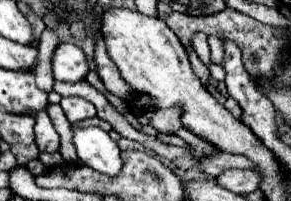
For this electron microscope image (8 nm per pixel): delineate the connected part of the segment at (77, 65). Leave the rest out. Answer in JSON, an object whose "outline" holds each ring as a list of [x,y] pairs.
{"outline":[[[60,43],[52,55],[52,71],[56,81],[80,81],[88,73],[88,63],[80,47]]]}

